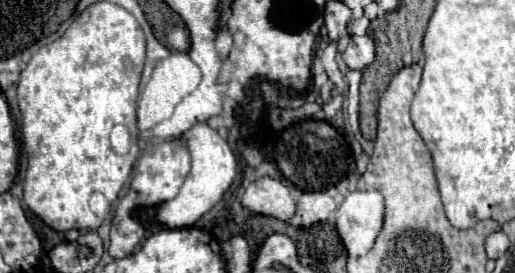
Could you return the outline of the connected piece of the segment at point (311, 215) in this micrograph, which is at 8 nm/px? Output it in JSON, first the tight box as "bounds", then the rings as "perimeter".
{"bounds":[289,191,337,227],"perimeter":[[[319,191],[303,193],[297,201],[297,211],[289,223],[293,227],[311,227],[315,223],[327,221],[335,209],[337,209],[337,203],[329,195]]]}

